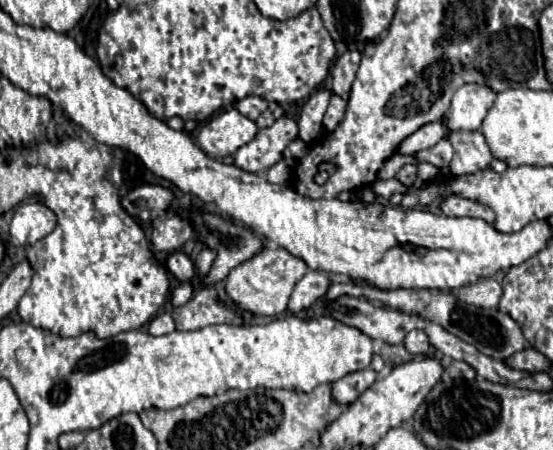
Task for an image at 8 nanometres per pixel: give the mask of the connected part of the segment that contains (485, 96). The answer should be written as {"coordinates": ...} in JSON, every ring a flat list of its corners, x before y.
{"coordinates":[[479,84,461,86,451,100,451,108,447,112,447,128,451,132,479,130,495,98,497,94,489,86]]}

